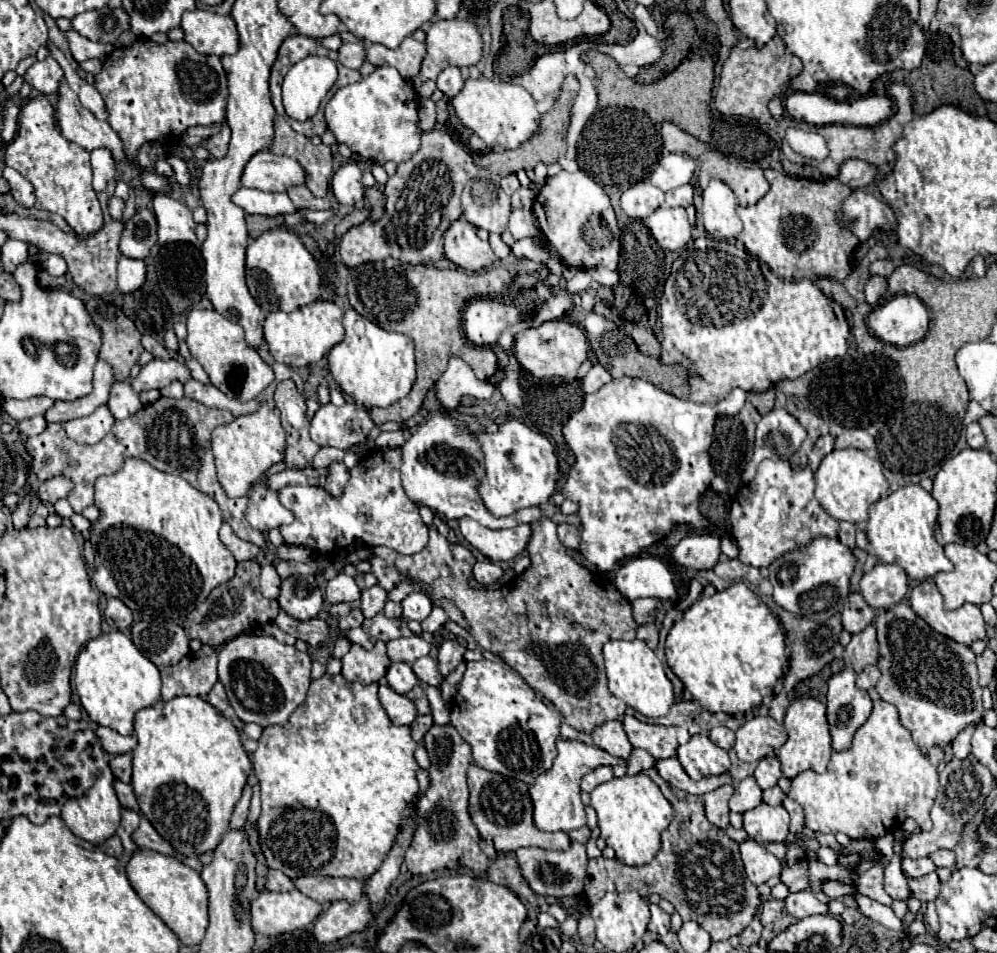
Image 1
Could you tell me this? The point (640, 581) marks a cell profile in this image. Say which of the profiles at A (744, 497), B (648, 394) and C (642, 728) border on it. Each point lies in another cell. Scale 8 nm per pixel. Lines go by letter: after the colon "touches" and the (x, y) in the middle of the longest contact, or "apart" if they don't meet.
A: apart
B: touches (627, 558)
C: apart

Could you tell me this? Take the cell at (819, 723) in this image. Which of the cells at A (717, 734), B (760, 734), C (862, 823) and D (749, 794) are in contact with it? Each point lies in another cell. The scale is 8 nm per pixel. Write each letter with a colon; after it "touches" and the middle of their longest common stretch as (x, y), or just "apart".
A: apart
B: touches (786, 737)
C: touches (815, 770)
D: apart

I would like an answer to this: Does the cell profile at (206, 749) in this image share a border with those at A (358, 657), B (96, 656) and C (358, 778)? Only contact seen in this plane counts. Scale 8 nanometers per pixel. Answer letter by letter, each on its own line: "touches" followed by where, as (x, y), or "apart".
A: apart
B: touches (139, 710)
C: touches (251, 760)

